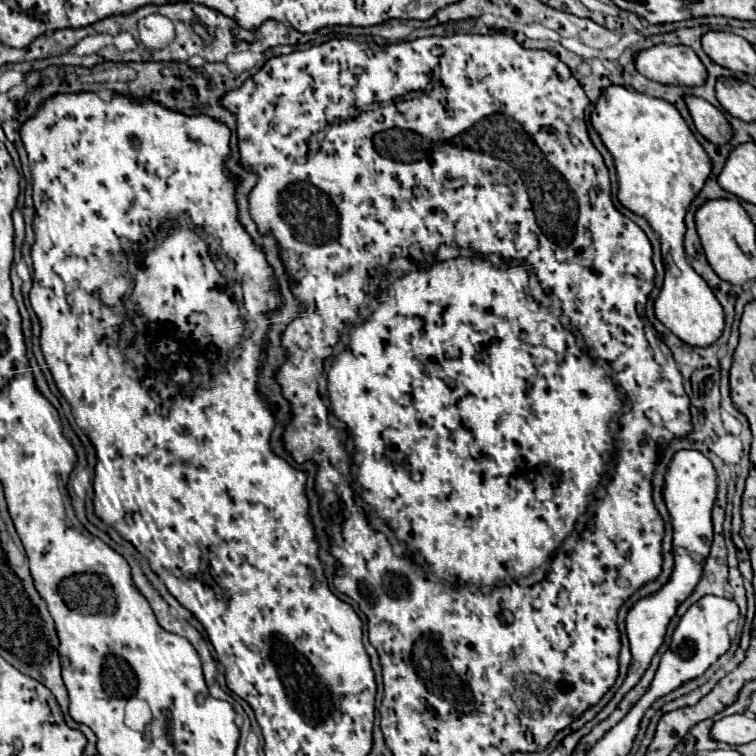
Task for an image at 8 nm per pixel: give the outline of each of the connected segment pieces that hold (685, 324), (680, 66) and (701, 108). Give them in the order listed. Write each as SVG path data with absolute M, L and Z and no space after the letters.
M620 86L602 92L590 120L614 158L620 204L646 218L652 230L660 234L666 276L654 304L656 318L690 346L706 348L714 344L724 330L724 310L684 256L684 218L688 206L710 176L712 162L708 154L672 104Z
M654 46L636 58L636 68L642 76L660 84L672 86L702 86L706 82L706 68L688 46Z
M686 96L686 104L692 114L696 130L706 140L710 140L716 146L728 144L732 140L732 136L734 136L732 126L720 110L716 110L712 104L708 104L706 100L700 100L696 96Z

